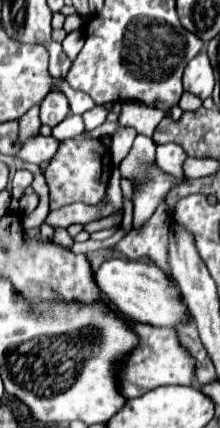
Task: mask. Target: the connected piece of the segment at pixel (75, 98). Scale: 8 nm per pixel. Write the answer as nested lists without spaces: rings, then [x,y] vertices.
[[[65,82],[65,84],[59,84],[59,88],[53,88],[53,90],[55,90],[55,92],[61,92],[61,94],[67,96],[73,114],[83,114],[83,112],[87,112],[87,110],[91,110],[91,108],[95,106],[95,102],[93,102],[89,96],[85,96],[83,92],[73,90],[67,82]]]

